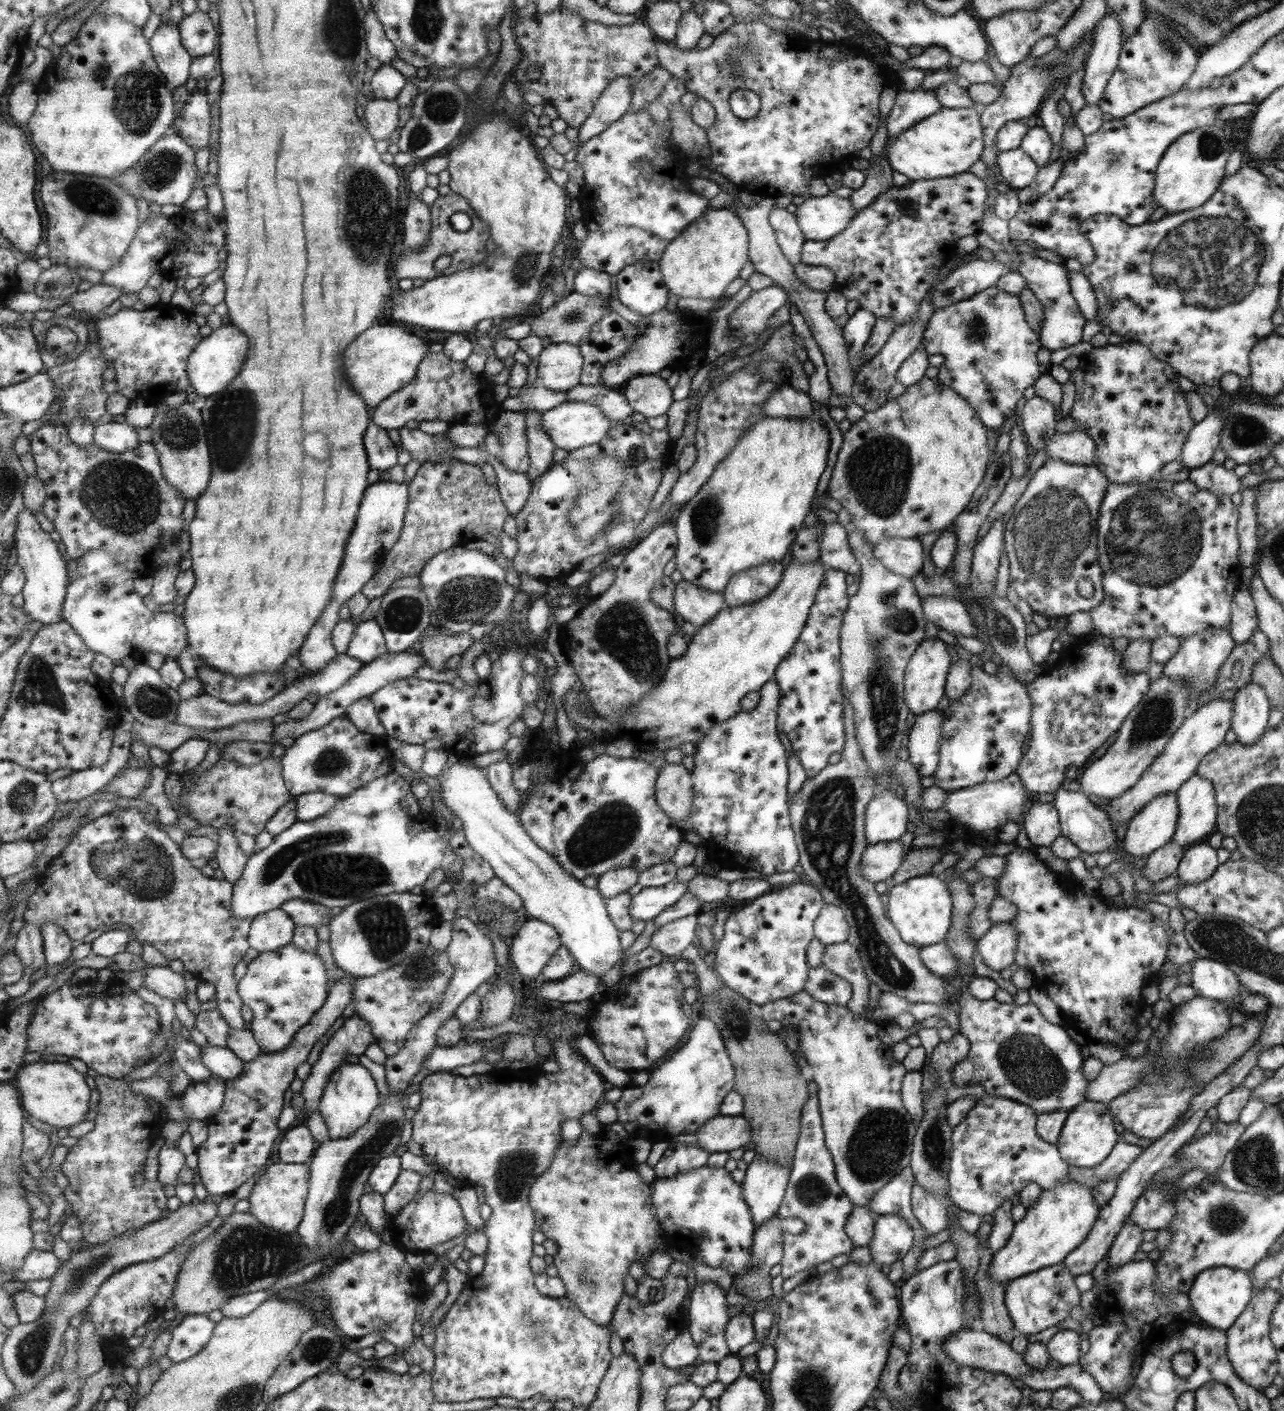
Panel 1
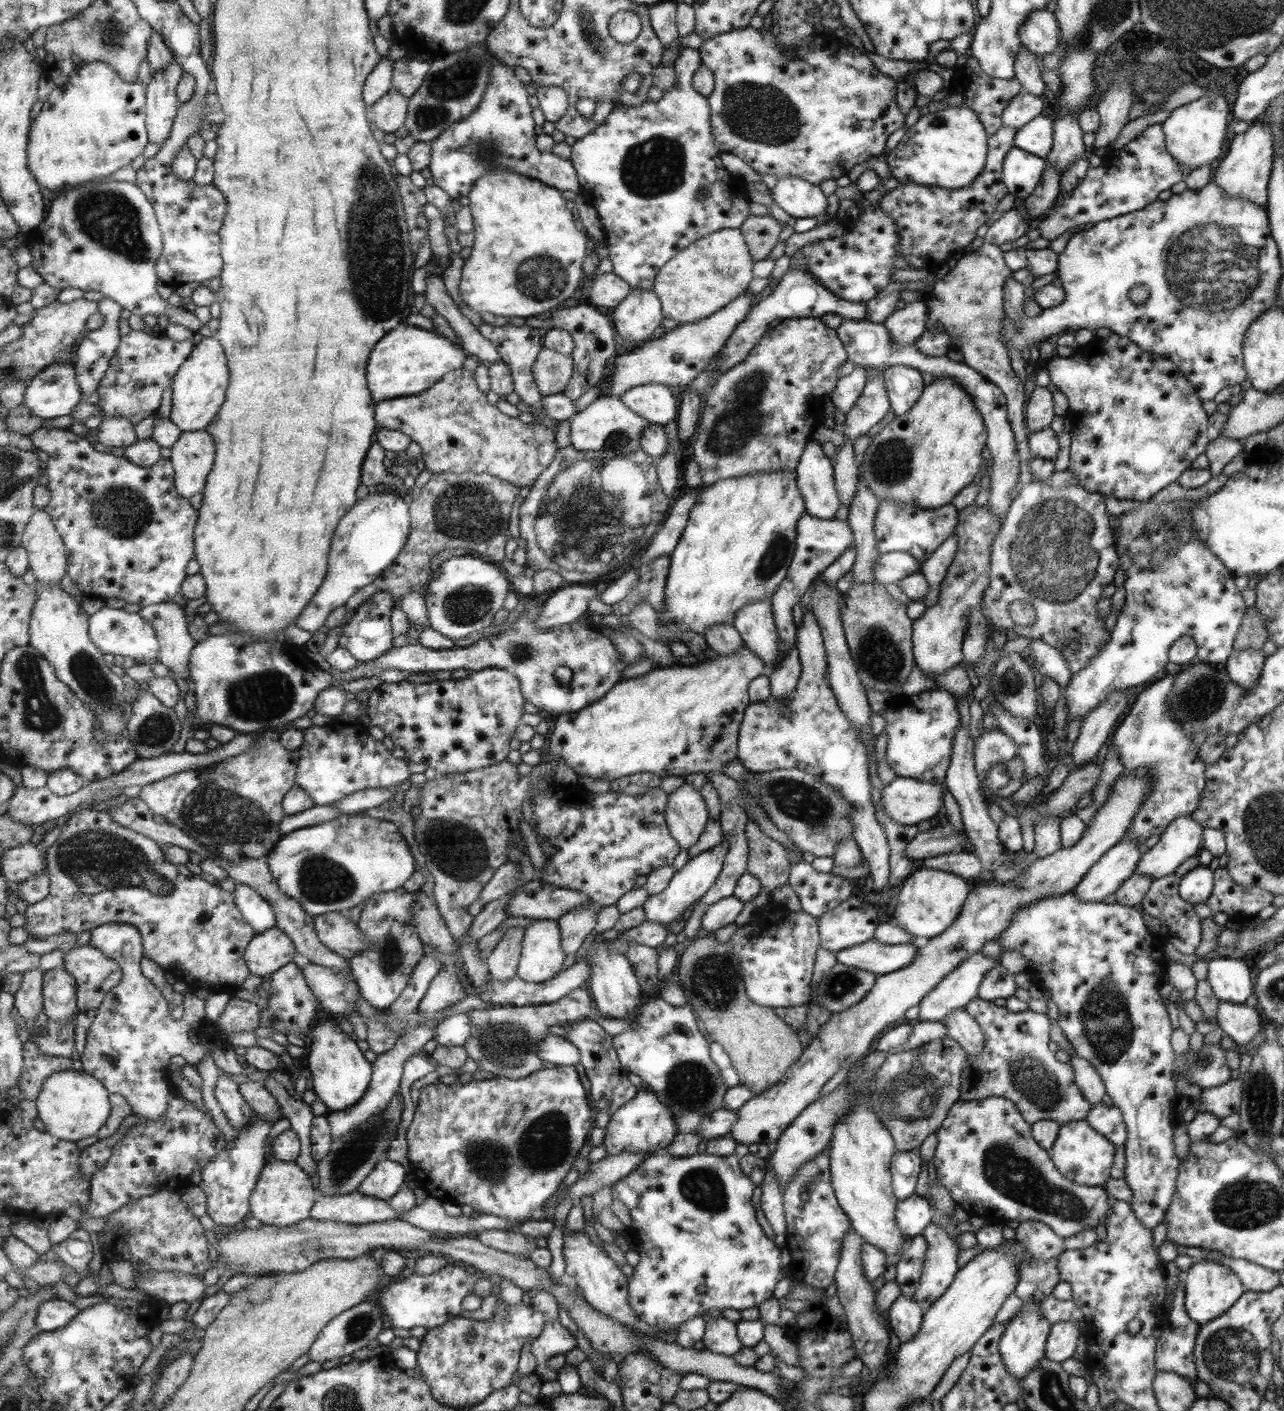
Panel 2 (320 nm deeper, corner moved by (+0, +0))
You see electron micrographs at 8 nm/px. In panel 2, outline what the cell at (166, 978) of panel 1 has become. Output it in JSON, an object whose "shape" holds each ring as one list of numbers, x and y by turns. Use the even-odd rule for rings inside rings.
{"shape":[[88,943,85,946,70,947,71,952,65,954,65,971,71,973,77,981,79,988,78,994,78,1010,85,1012,86,1010,99,1010,103,1002,106,1001,107,994,122,982,123,970,114,959,109,958,101,950,97,950,95,946]]}

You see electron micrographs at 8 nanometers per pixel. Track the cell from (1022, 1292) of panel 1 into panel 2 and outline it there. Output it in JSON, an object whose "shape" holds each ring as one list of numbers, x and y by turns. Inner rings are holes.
{"shape":[[1023,1302,1010,1319,998,1342,998,1353,1005,1370,1018,1382,1043,1361,1051,1324,1038,1314,1039,1302]]}

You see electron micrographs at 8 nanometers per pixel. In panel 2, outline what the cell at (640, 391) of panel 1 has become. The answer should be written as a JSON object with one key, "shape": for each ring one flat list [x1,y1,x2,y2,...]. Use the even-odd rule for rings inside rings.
{"shape":[[652,382,628,390,622,401,652,424,669,424,677,421,680,411,680,401,675,398,673,389]]}

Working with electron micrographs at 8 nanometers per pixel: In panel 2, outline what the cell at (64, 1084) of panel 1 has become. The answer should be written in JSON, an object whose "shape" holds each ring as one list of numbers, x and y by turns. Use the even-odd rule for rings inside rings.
{"shape":[[67,1070,61,1073,53,1074,43,1085,42,1093,38,1098,39,1118,45,1124,45,1130,57,1138,79,1142,83,1138,95,1136,109,1120,111,1116,111,1102,109,1102,110,1090,105,1084,93,1075,86,1073,84,1070]]}

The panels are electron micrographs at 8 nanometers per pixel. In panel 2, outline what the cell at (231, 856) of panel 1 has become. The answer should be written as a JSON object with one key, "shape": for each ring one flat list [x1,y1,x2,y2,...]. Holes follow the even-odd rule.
{"shape":[[235,883,234,894,239,910,242,910,246,921,255,929,256,934,277,927,277,917,274,906,263,898,254,888,243,883]]}

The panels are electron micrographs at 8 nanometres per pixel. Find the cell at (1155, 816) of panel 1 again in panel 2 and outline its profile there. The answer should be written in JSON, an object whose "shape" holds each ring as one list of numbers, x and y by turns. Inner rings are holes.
{"shape":[[1123,837,1091,865,1078,885,1071,890,1072,893,1081,902,1102,902,1132,875,1140,854,1136,842]]}

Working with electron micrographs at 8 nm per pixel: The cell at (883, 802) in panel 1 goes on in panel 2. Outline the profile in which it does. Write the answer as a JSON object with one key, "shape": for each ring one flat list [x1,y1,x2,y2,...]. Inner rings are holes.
{"shape":[[895,776,881,792,885,814,900,825,916,825,921,820,933,822,937,813,943,811,941,783]]}

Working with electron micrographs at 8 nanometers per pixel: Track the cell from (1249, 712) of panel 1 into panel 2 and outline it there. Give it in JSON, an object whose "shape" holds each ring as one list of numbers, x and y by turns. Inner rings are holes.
{"shape":[[1246,648,1234,651,1224,662,1228,677,1239,685,1245,692,1255,684,1261,672,1265,656,1261,650]]}

